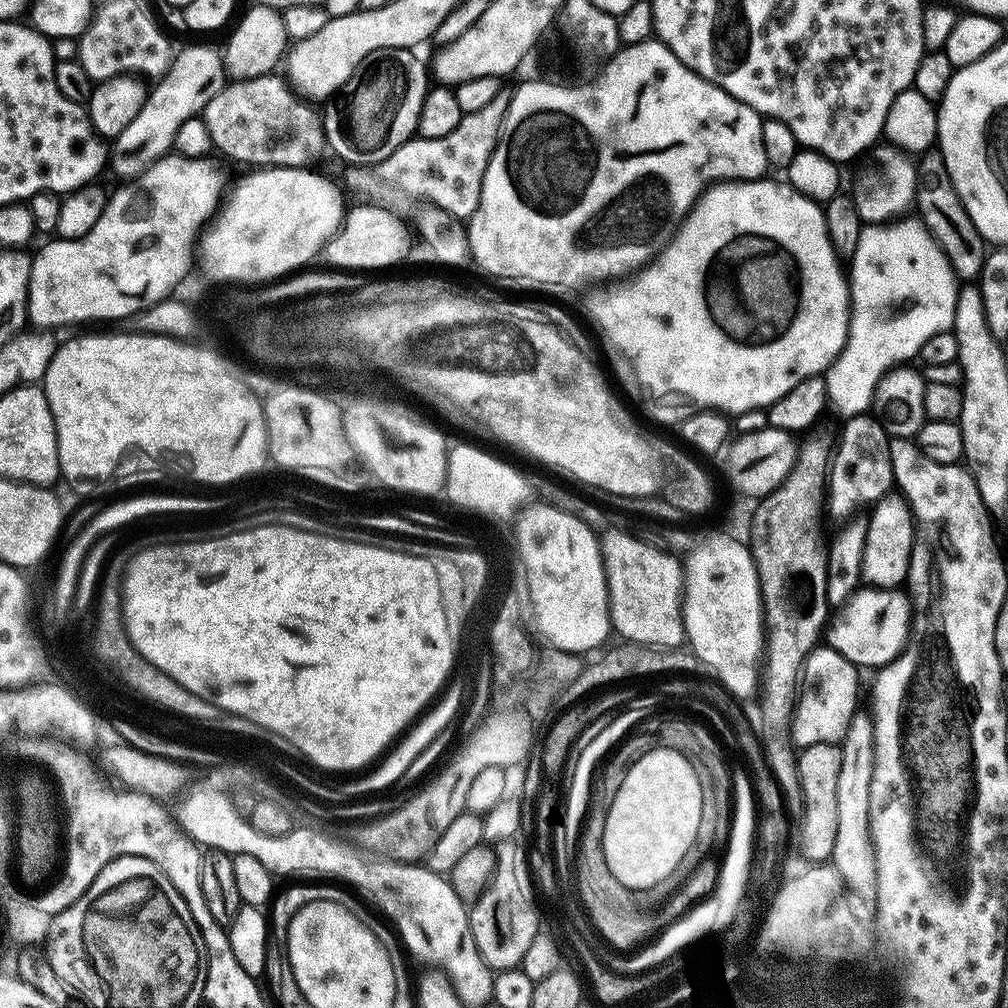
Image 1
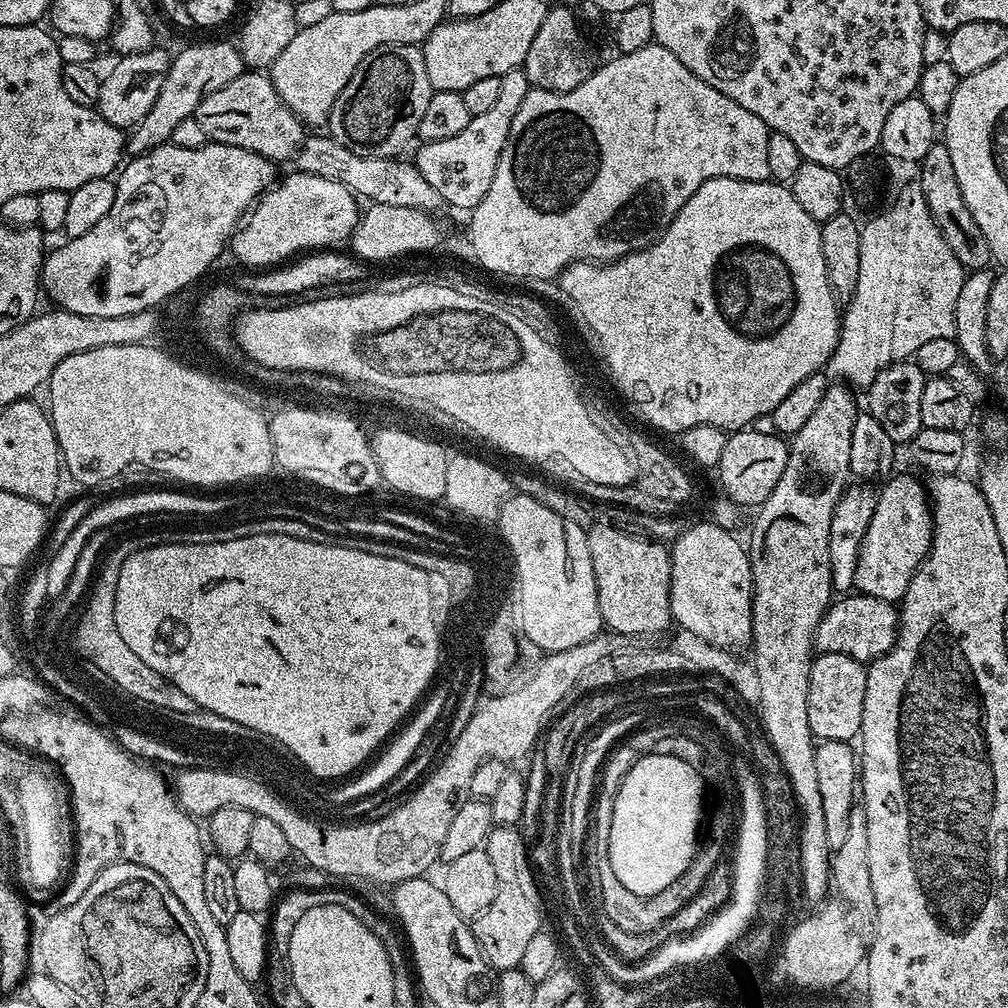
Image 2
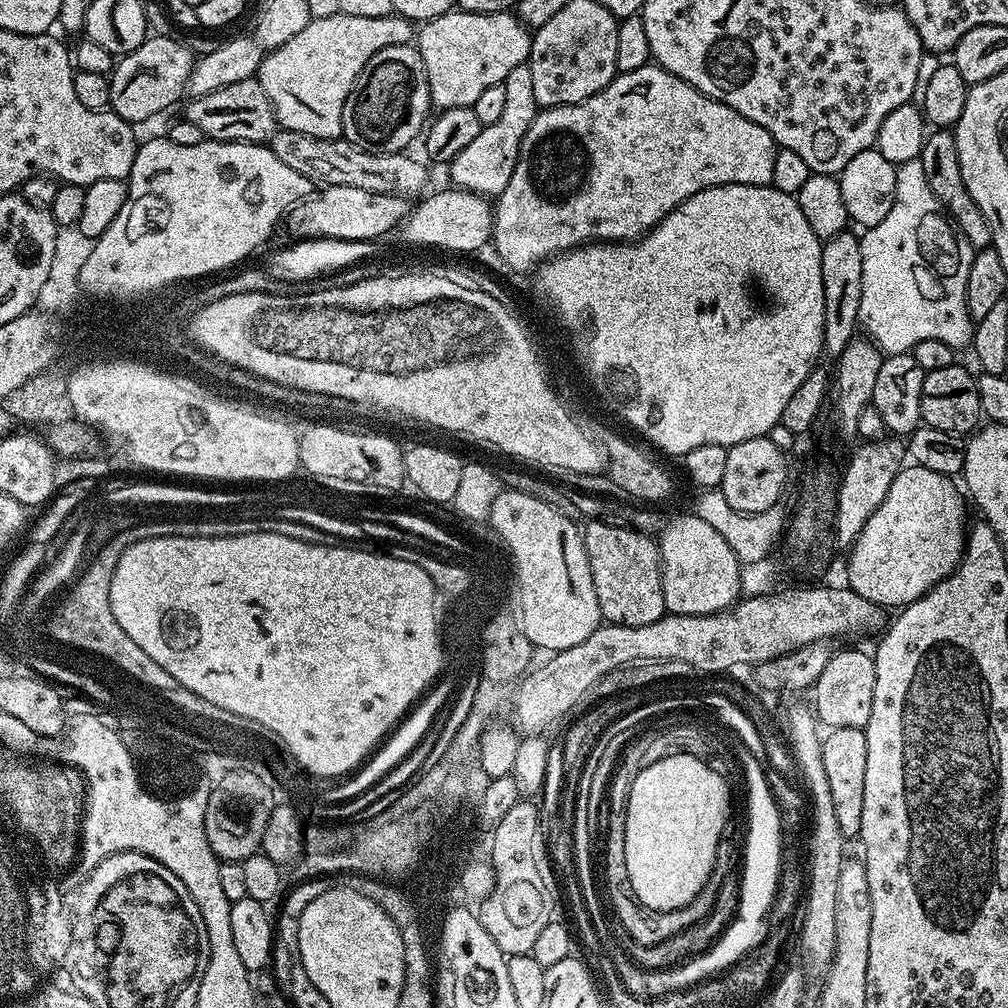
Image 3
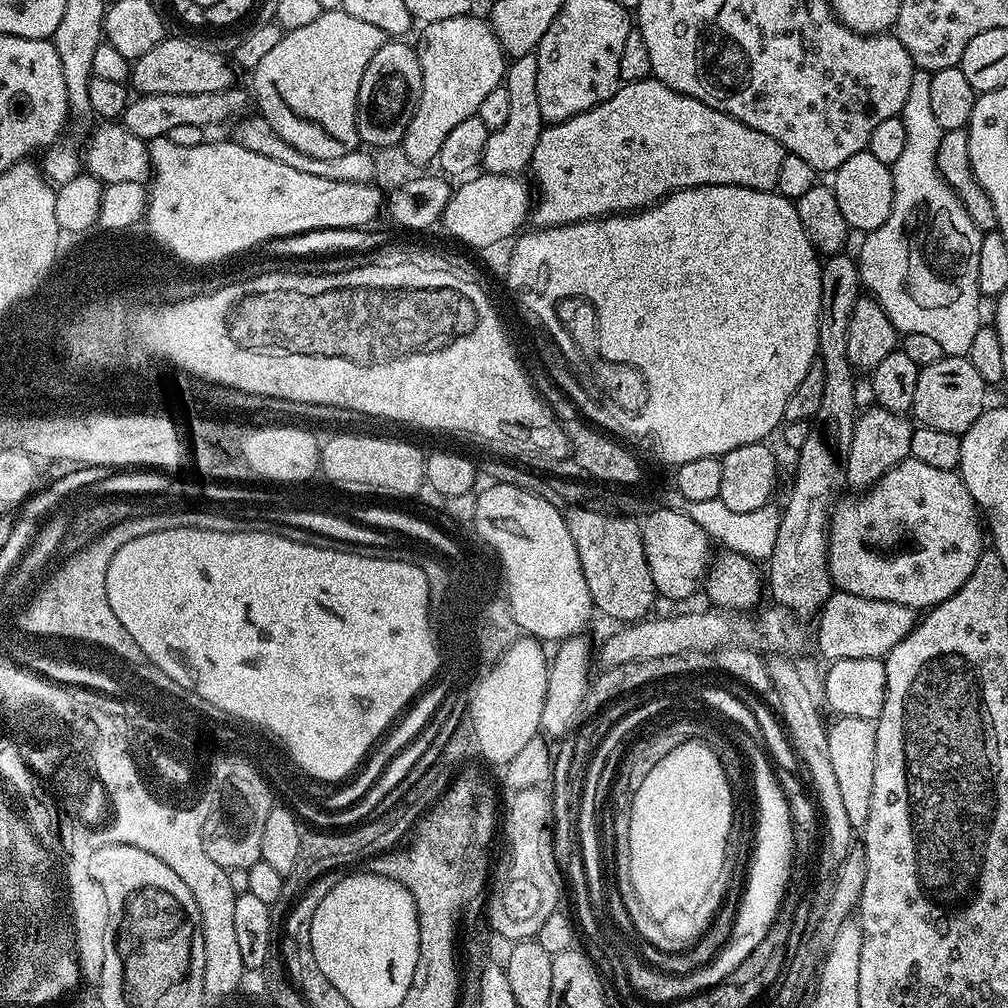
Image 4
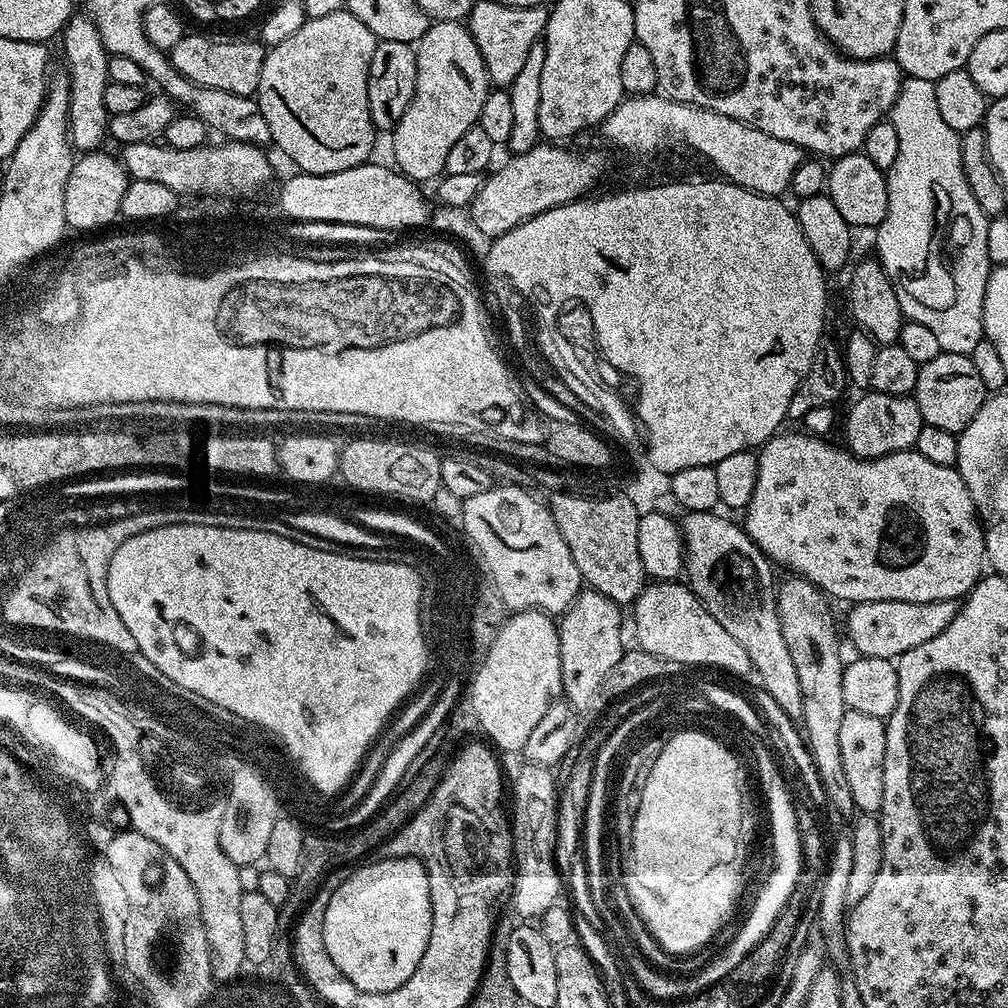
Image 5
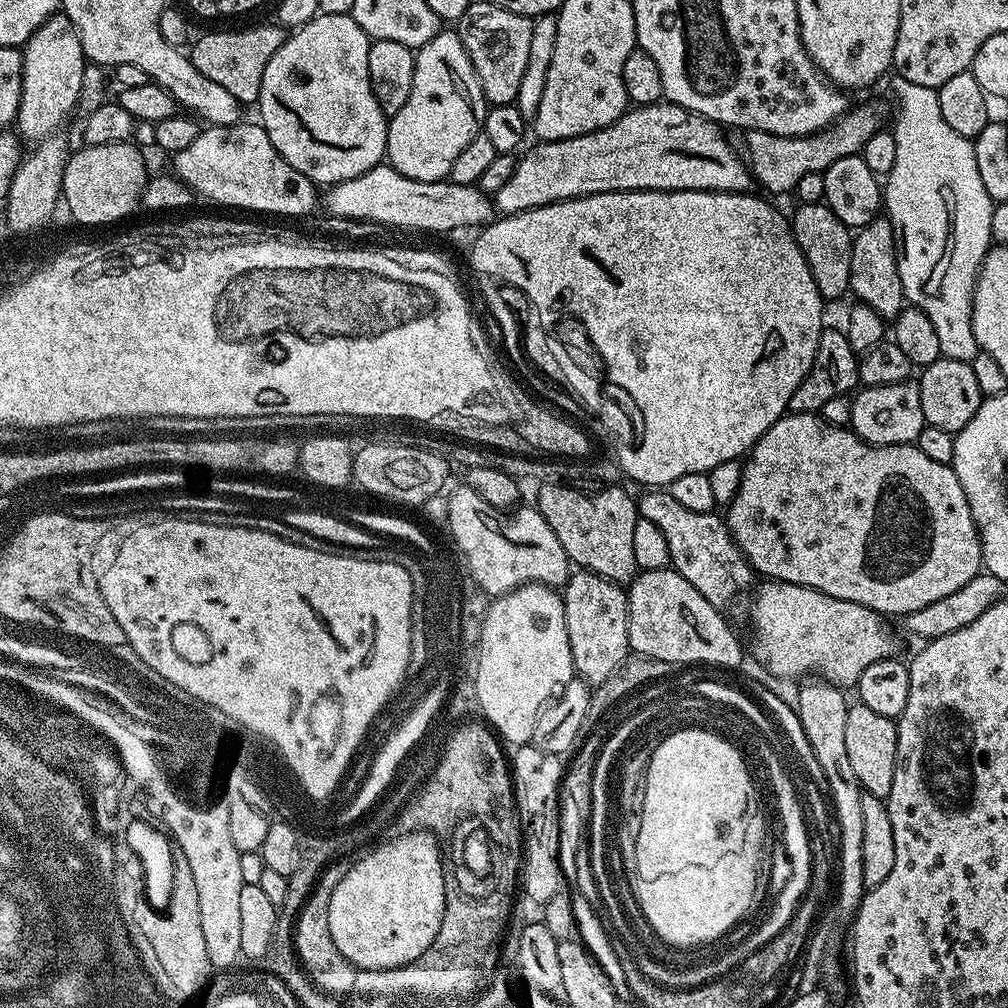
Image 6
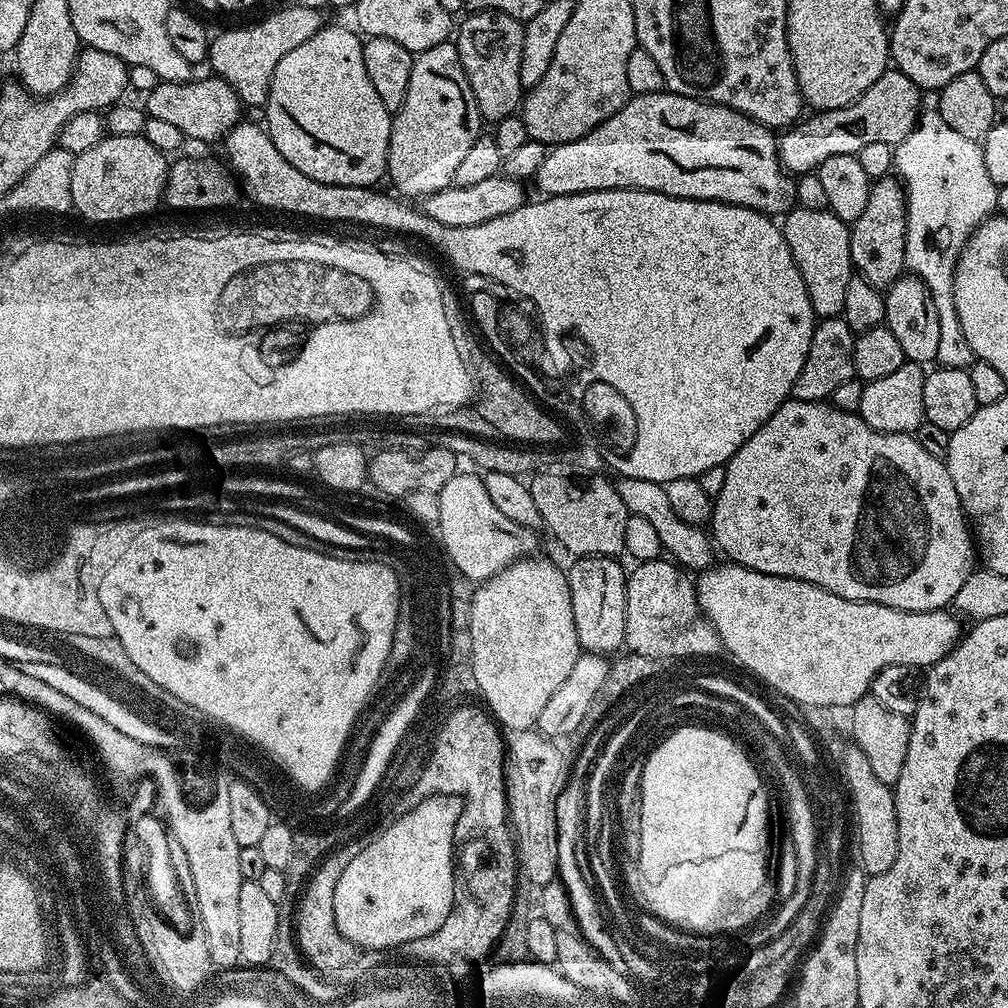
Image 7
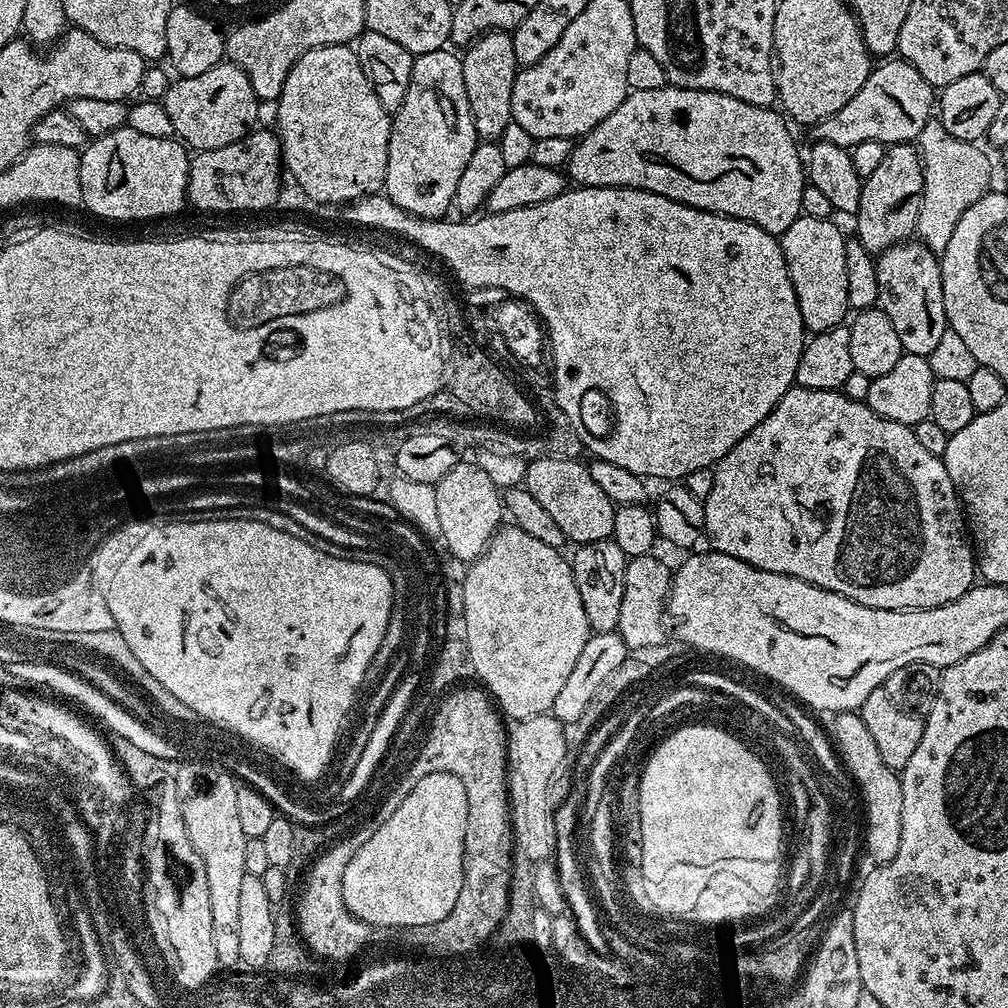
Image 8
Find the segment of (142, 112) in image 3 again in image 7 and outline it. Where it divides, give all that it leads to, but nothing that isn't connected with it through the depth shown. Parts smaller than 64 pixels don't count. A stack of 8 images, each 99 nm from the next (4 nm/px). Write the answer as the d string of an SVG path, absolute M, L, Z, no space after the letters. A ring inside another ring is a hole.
M293 4L268 15L260 22L226 30L217 37L215 35L208 48L207 61L212 66L211 71L236 92L245 107L263 107L268 102L269 84L278 62L324 26L322 16L319 9Z

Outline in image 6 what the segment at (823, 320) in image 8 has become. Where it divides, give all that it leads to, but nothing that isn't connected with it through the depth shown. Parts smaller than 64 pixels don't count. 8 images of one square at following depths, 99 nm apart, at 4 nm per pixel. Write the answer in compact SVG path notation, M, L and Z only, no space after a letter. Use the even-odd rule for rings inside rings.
M824 202L800 204L796 213L791 213L792 233L810 266L810 274L825 301L832 302L843 292L849 291L850 254L852 253L853 233L844 225Z

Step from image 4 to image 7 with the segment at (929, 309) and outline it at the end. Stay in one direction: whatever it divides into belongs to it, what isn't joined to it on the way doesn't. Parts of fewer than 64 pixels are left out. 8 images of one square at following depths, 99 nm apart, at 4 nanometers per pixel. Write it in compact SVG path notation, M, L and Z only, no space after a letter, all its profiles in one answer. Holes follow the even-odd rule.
M925 107L921 111L915 126L906 134L903 142L895 145L895 175L904 186L904 205L906 206L906 254L905 269L917 276L926 286L938 314L938 354L935 363L941 368L971 368L974 359L966 334L958 322L954 306L954 274L960 252L974 234L982 221L996 212L996 190L994 182L986 174L986 164L982 162L982 150L975 140L958 134L944 119L935 107Z

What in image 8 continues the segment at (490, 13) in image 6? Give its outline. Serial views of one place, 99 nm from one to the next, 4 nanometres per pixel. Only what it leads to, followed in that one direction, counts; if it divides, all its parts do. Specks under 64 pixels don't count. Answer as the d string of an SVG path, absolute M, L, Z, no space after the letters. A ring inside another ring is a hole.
M504 30L484 33L463 49L460 65L477 137L484 142L499 141L502 130L513 123L512 95L518 65L511 35Z

